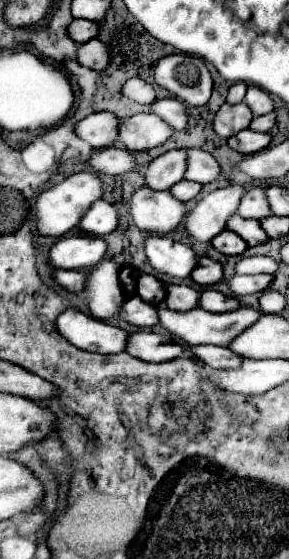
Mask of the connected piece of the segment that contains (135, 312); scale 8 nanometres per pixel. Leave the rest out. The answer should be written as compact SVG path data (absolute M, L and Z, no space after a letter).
M131 297L123 303L123 307L119 309L119 317L135 327L153 327L159 323L159 317L157 317L157 307L151 305L151 303L145 303L141 301L139 297Z

